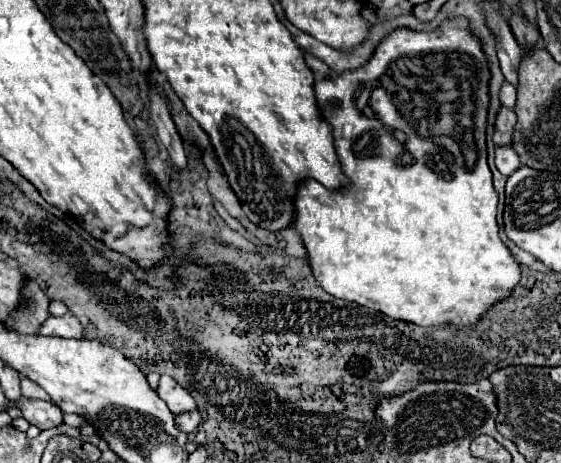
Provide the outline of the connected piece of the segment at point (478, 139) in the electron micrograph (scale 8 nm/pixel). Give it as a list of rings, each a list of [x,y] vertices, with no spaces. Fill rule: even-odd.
[[[455,18],[451,22],[445,22],[441,30],[435,32],[411,32],[411,30],[395,30],[389,34],[387,40],[383,40],[375,56],[359,70],[347,72],[337,78],[325,78],[315,84],[315,94],[317,94],[317,104],[323,114],[323,118],[333,126],[333,138],[335,138],[335,150],[337,156],[343,164],[343,172],[349,176],[353,182],[351,188],[347,190],[337,190],[331,192],[323,188],[315,180],[305,180],[299,186],[297,194],[297,216],[293,228],[301,234],[303,244],[309,252],[309,264],[313,268],[313,276],[319,282],[321,288],[325,288],[329,294],[343,298],[347,302],[361,304],[365,308],[383,312],[395,320],[405,320],[417,326],[473,326],[475,322],[481,320],[481,316],[495,306],[501,300],[507,300],[513,292],[513,288],[521,280],[521,270],[519,264],[515,262],[513,254],[507,250],[507,246],[499,238],[499,226],[495,220],[495,210],[497,210],[497,192],[491,182],[491,170],[487,166],[487,148],[485,148],[485,124],[487,124],[487,106],[489,106],[489,66],[485,60],[485,54],[481,50],[481,44],[475,36],[471,36],[467,28],[465,18]],[[435,106],[441,110],[441,124],[445,130],[453,132],[435,132]],[[403,156],[409,156],[413,164],[405,164]]]

